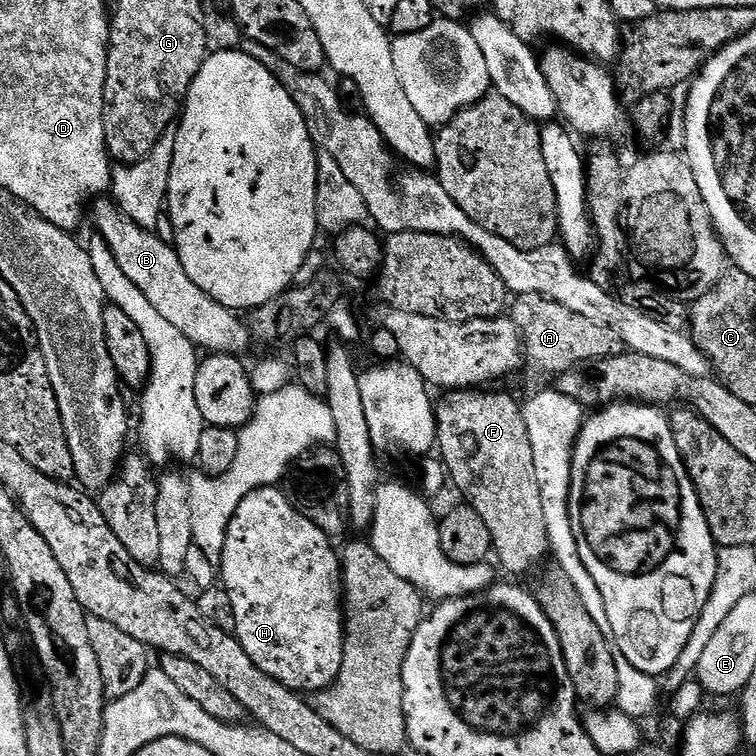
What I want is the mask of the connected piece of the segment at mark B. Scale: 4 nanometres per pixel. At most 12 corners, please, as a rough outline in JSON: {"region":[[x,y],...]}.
{"region":[[111,198],[90,220],[118,268],[197,349],[244,354],[248,325]]}

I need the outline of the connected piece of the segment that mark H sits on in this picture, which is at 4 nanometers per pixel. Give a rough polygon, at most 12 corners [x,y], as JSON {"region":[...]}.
{"region":[[279,487],[218,571],[234,635],[301,694],[342,670],[342,560]]}

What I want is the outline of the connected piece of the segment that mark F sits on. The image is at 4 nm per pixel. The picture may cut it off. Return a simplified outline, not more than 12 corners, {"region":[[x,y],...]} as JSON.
{"region":[[521,401],[435,405],[447,479],[512,574],[549,553]]}

